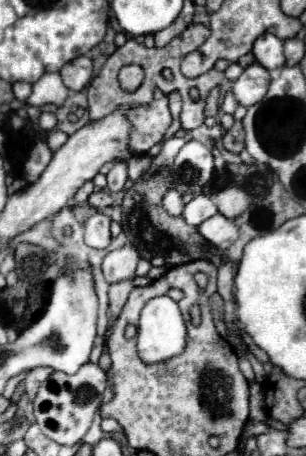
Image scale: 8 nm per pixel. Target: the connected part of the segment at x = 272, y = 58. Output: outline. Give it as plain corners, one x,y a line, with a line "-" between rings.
262,34
256,38
252,54
258,64
262,64
266,70
282,68
284,66
284,42
276,38
274,34

